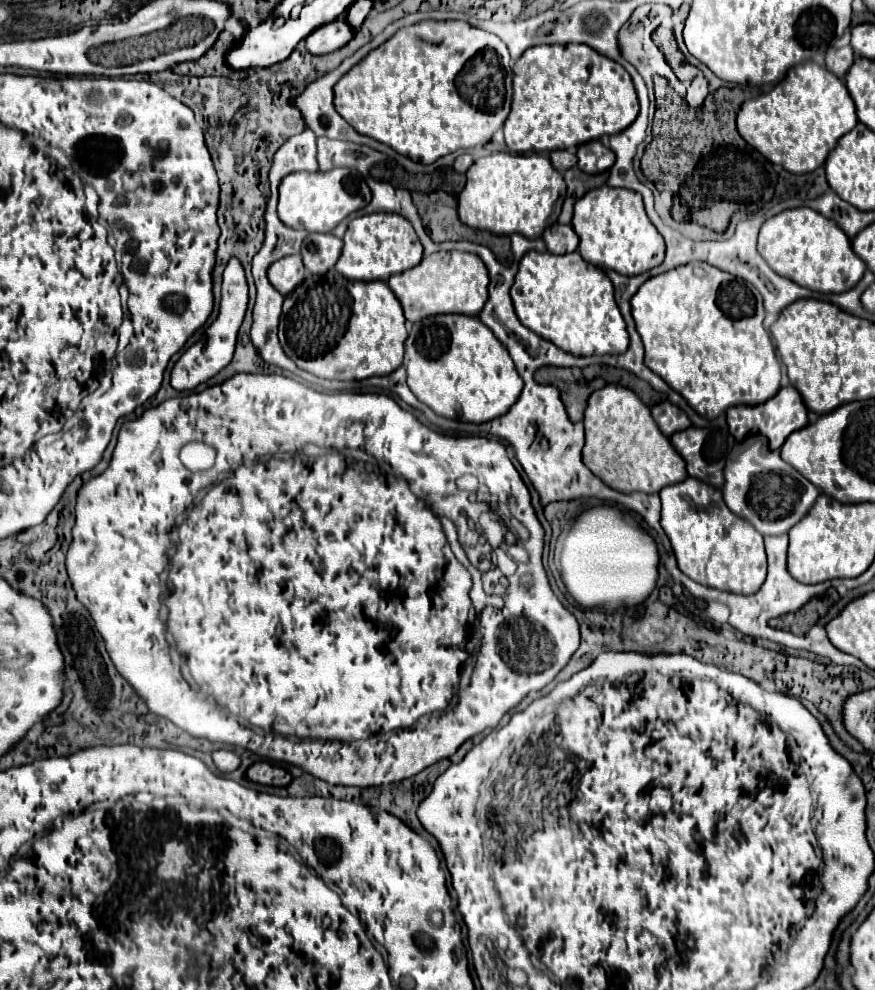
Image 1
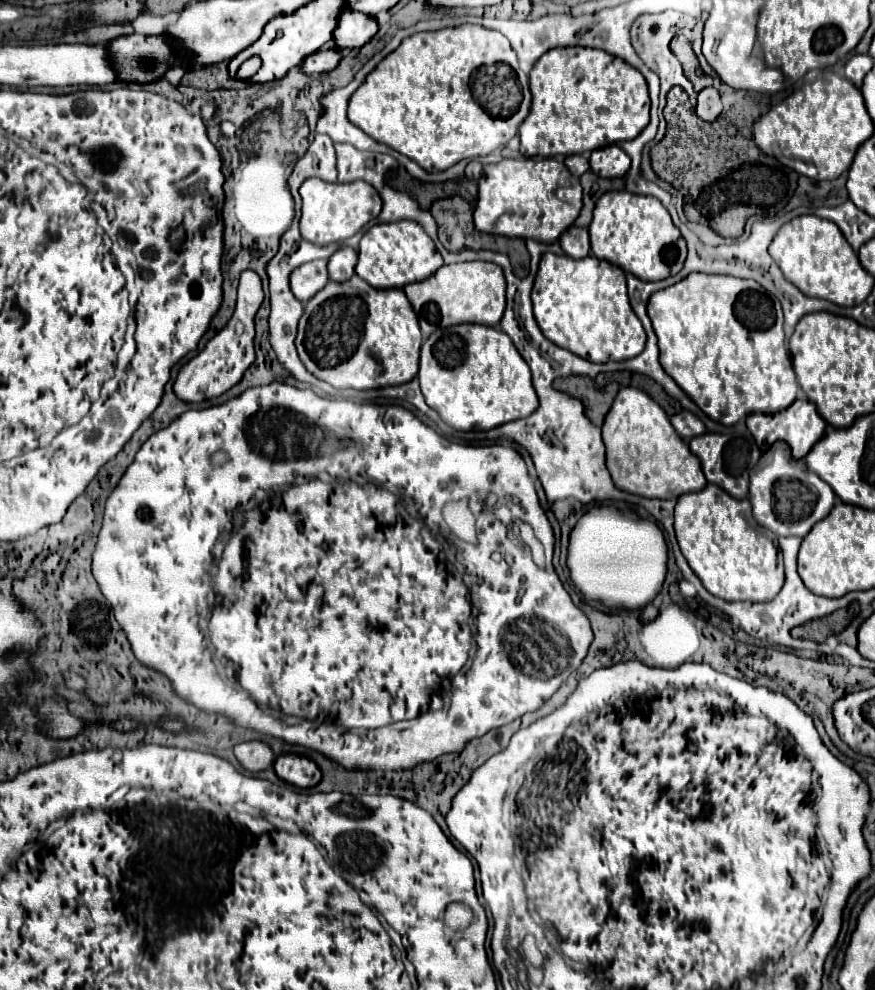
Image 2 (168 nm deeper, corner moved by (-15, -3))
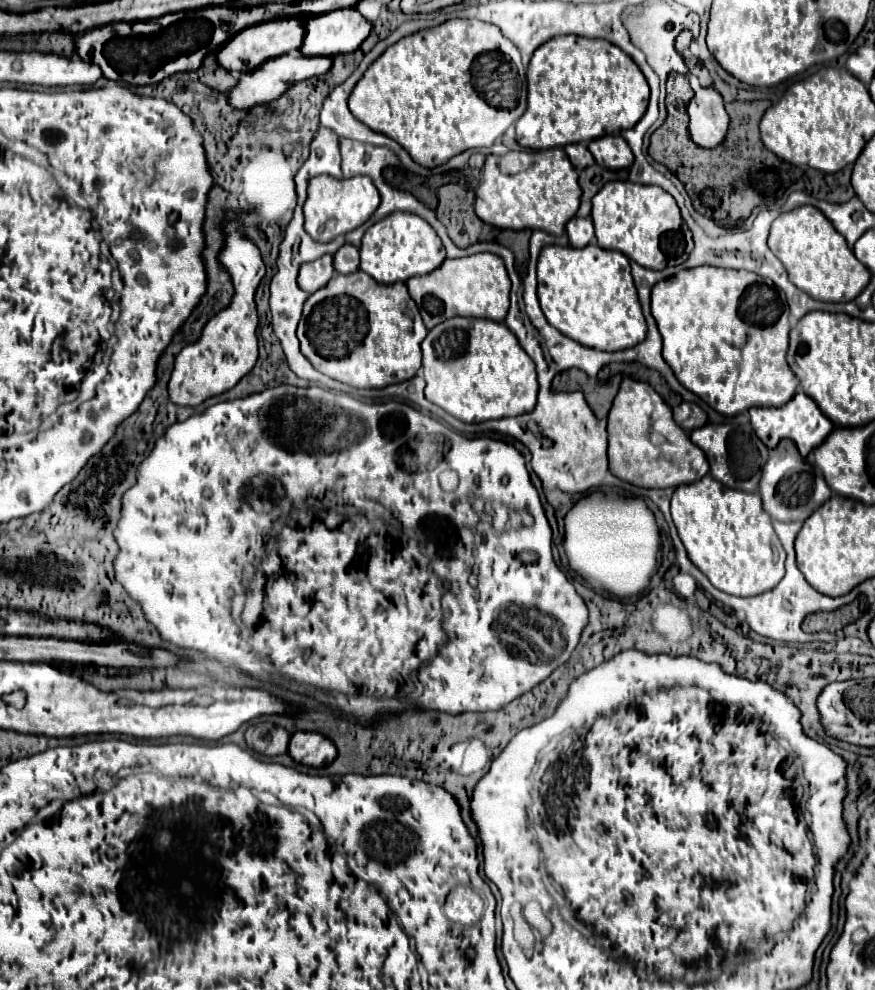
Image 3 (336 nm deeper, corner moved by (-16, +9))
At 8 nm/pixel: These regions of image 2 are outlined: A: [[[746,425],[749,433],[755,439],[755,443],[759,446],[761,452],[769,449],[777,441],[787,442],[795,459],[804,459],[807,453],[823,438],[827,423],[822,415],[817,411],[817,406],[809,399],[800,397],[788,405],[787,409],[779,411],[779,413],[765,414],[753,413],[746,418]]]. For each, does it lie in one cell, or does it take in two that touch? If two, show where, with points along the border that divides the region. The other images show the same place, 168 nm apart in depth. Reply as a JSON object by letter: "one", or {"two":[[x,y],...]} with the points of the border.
{"A":"one"}

